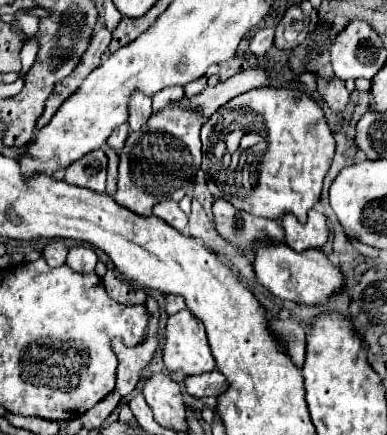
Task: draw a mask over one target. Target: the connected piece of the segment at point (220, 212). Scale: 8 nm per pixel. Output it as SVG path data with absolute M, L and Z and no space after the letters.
M214 200L212 212L216 230L244 250L250 260L254 242L284 242L284 230L276 220L258 218L244 210L236 210L228 200Z

